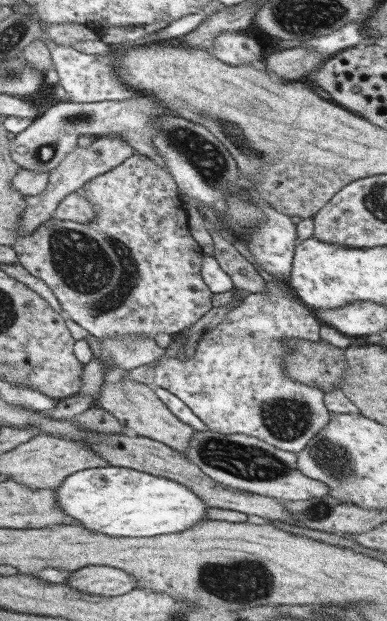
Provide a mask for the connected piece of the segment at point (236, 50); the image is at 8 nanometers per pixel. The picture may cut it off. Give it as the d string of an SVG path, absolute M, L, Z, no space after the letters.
M219 31L215 35L217 37L213 37L211 47L207 51L219 61L227 65L249 65L249 61L253 59L263 61L261 45L257 45L255 39L245 37L237 31Z

